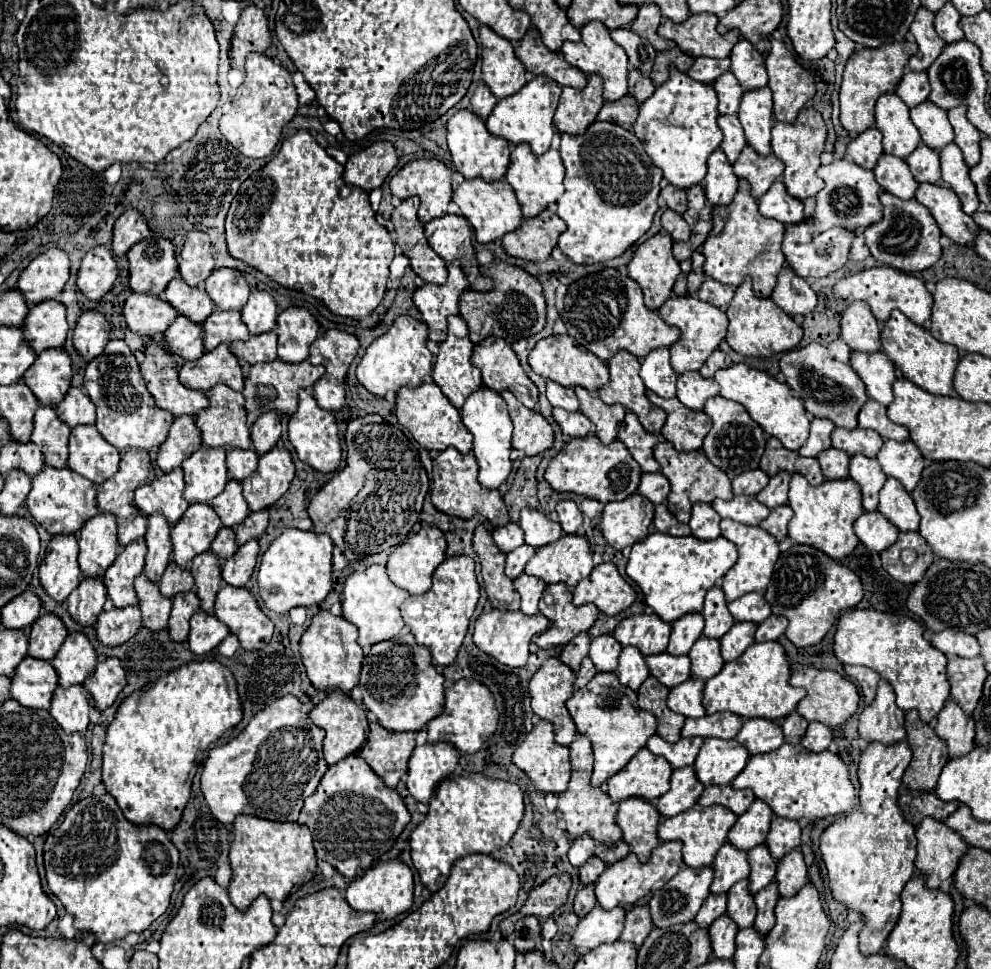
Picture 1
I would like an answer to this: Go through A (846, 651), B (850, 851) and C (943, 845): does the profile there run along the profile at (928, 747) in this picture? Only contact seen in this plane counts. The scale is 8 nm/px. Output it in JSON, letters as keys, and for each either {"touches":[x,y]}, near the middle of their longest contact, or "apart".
{"A":{"touches":[919,716]},"B":{"touches":[909,762]},"C":"apart"}

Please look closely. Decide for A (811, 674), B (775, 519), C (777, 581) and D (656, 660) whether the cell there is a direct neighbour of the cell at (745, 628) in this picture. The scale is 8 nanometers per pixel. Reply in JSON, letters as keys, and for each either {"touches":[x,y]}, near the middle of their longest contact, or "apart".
{"A":"apart","B":"apart","C":"apart","D":"apart"}

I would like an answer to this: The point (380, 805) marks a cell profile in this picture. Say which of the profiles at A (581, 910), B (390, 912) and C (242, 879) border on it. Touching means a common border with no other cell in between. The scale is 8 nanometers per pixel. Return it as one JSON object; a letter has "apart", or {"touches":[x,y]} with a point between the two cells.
{"A":"apart","B":{"touches":[364,871]},"C":{"touches":[311,837]}}

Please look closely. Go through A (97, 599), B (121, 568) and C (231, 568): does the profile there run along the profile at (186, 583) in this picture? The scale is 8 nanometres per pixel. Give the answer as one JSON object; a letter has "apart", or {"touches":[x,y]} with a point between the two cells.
{"A":"apart","B":"apart","C":"apart"}

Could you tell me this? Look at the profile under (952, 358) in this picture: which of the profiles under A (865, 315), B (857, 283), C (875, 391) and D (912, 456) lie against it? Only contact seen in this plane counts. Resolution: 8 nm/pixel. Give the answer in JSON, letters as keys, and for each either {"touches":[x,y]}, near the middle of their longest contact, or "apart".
{"A":{"touches":[879,337]},"B":{"touches":[905,315]},"C":{"touches":[891,361]},"D":"apart"}

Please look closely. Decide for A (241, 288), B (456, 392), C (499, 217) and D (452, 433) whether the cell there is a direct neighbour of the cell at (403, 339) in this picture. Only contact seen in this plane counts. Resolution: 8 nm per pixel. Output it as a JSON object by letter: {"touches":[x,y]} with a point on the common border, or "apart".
{"A":"apart","B":{"touches":[432,365]},"C":"apart","D":{"touches":[410,387]}}

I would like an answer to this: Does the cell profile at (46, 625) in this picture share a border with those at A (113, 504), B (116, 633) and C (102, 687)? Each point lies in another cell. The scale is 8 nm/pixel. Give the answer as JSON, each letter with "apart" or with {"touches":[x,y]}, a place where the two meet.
{"A":"apart","B":"apart","C":"apart"}

